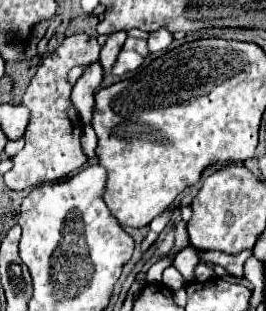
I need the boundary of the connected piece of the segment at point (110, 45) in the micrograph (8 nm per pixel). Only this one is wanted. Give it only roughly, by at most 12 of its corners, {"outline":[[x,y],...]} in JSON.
{"outline":[[126,31],[108,35],[100,51],[104,71],[112,69]]}

